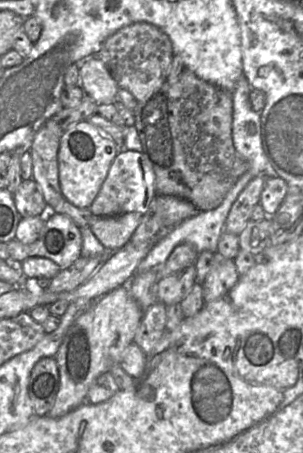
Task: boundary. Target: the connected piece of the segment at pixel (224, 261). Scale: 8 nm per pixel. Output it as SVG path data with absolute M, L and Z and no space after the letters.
M216 252L211 270L202 284L204 302L212 302L224 296L236 285L239 277L234 260Z

